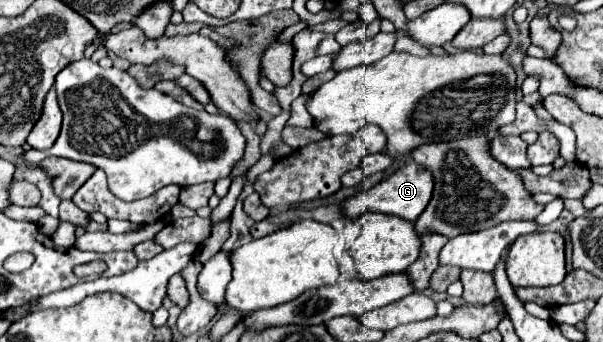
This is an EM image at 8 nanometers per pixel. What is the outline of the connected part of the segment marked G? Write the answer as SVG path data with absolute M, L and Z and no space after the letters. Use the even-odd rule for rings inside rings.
M409 162L409 164L401 166L389 178L379 182L377 186L373 186L371 190L359 192L353 198L343 200L343 218L357 220L361 214L365 214L369 210L369 212L379 212L379 214L393 214L393 216L399 216L403 220L415 222L421 216L421 212L427 208L427 204L431 200L431 192L433 192L431 172L427 172L417 162Z

